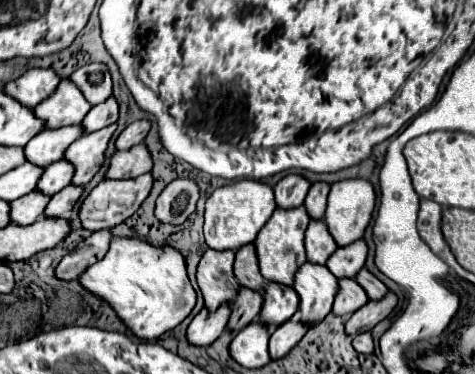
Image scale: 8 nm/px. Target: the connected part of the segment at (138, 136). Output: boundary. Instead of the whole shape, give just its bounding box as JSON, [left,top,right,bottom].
[116,119,152,151]

